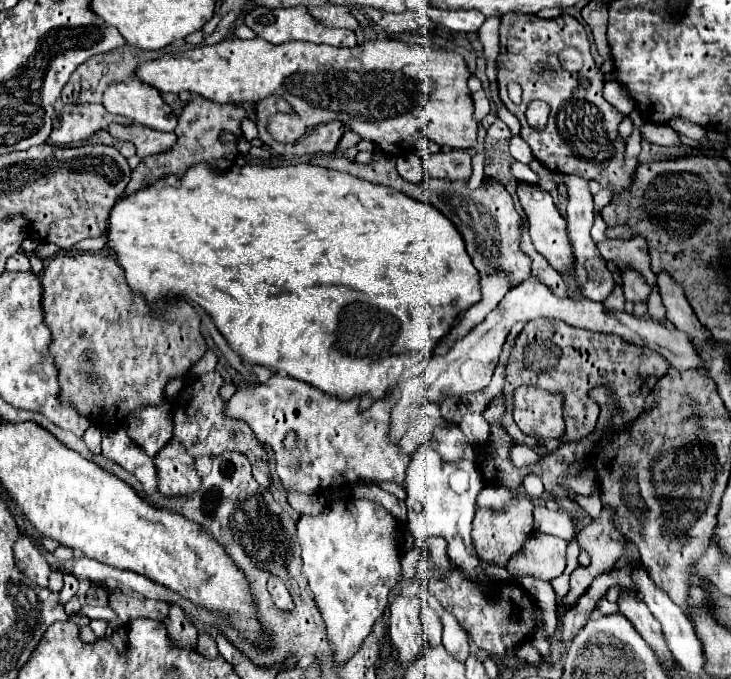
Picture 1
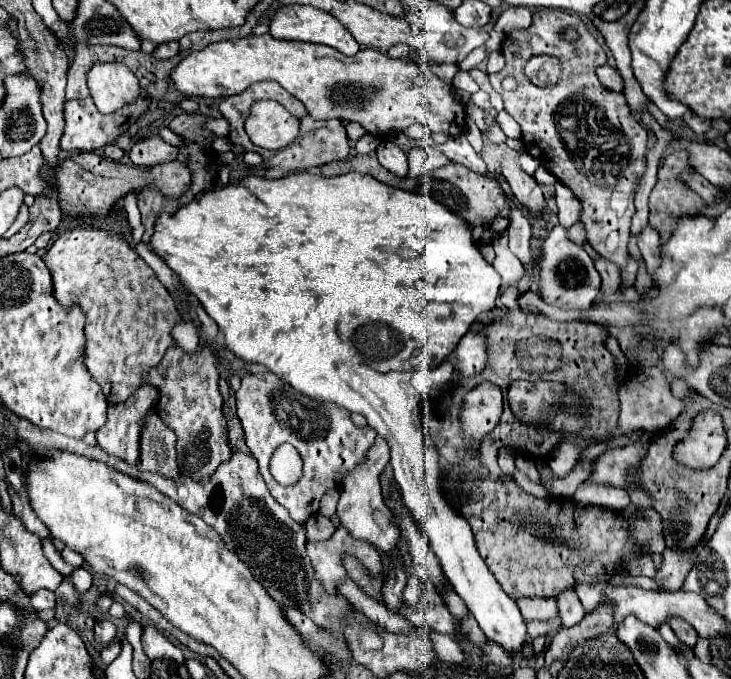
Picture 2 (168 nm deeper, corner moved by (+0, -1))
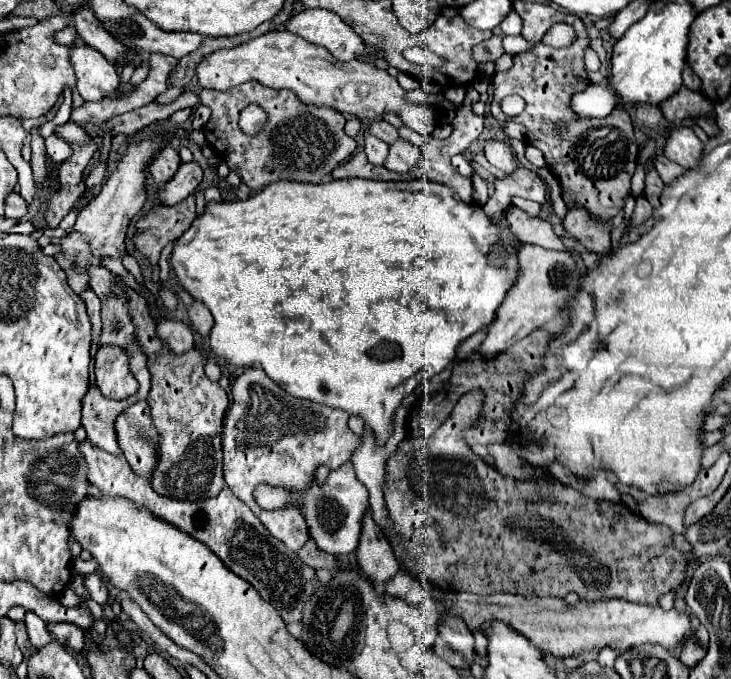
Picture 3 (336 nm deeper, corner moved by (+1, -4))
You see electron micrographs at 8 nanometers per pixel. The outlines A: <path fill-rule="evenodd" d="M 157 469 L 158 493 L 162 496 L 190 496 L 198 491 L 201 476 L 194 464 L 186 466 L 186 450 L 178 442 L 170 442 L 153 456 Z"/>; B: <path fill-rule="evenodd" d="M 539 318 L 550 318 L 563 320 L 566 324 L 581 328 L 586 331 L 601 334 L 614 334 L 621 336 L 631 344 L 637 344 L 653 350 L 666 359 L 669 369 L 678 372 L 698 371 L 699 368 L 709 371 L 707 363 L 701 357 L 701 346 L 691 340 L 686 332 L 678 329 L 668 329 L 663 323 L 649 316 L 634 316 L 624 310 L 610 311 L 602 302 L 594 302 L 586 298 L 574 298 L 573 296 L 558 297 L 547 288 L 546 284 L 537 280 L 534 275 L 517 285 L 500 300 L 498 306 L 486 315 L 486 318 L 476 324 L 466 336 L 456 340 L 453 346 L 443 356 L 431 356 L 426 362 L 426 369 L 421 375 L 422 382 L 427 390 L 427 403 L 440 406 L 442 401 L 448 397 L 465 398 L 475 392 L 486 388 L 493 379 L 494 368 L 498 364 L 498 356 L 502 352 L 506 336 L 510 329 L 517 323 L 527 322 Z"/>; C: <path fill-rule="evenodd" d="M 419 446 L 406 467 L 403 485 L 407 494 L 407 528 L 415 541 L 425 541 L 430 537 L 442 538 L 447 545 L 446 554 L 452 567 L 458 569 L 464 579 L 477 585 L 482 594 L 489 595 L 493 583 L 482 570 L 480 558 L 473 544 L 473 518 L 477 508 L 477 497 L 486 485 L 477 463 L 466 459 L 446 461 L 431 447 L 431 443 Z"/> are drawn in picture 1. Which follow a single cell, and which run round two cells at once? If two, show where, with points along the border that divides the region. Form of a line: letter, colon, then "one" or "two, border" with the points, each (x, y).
A: one
B: one
C: one

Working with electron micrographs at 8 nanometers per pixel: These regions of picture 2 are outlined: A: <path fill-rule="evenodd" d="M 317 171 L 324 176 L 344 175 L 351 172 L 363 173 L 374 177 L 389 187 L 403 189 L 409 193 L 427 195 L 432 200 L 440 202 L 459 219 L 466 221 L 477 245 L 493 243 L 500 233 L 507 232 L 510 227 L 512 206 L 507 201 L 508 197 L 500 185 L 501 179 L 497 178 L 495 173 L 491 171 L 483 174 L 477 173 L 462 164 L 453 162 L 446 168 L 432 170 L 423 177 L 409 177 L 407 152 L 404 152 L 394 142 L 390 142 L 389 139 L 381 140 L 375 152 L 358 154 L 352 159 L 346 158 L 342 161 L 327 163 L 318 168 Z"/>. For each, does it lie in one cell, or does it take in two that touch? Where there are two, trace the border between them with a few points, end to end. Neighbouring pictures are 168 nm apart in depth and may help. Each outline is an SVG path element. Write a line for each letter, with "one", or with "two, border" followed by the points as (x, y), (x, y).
A: two, border (375, 151), (377, 160), (385, 168), (398, 176), (407, 176)

